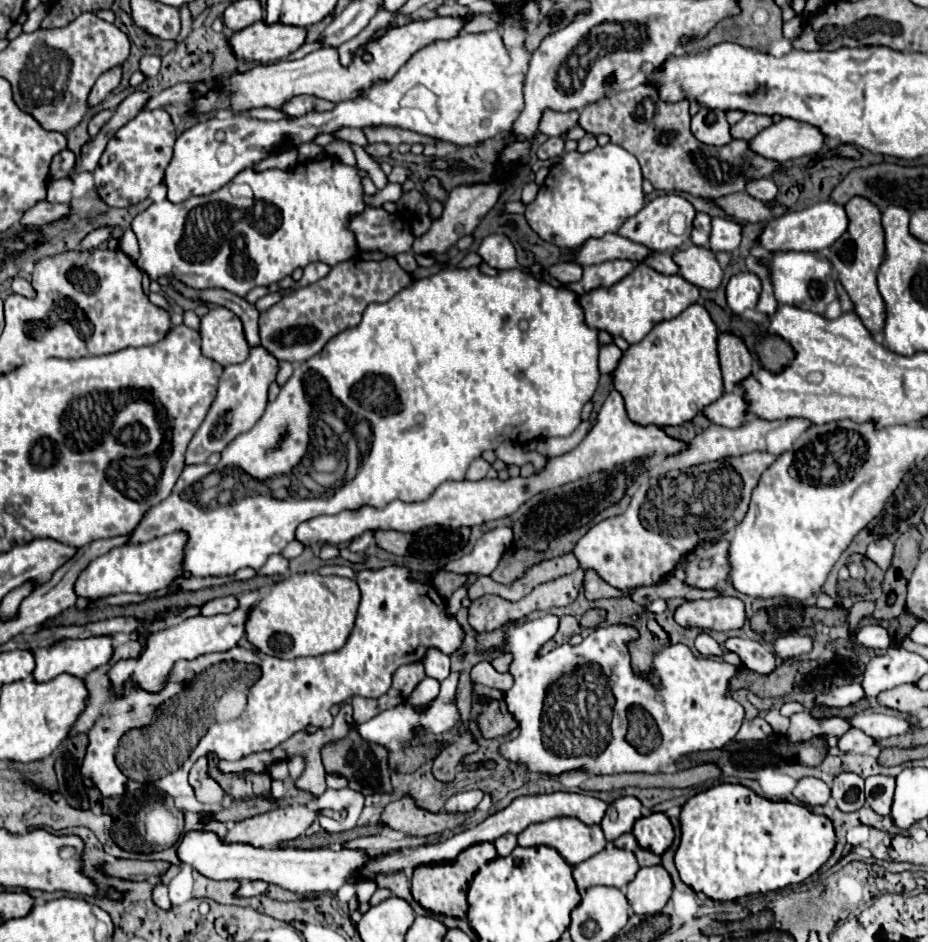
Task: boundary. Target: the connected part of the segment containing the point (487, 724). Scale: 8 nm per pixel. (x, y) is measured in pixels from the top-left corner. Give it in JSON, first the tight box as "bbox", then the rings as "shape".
{"bbox":[478,702,518,738],"shape":[[[490,702],[486,708],[486,714],[478,716],[478,726],[480,726],[484,738],[506,736],[518,728],[518,724],[507,710],[505,702],[501,706],[498,702]]]}

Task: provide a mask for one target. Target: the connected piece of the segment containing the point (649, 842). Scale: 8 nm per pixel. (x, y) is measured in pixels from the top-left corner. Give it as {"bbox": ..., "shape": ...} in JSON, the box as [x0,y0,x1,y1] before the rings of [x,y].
{"bbox":[632,814,674,856],"shape":[[[650,814],[650,816],[640,818],[634,824],[632,834],[636,836],[636,840],[642,848],[646,848],[658,856],[662,856],[674,840],[674,828],[672,828],[670,820],[666,818],[666,814]]]}

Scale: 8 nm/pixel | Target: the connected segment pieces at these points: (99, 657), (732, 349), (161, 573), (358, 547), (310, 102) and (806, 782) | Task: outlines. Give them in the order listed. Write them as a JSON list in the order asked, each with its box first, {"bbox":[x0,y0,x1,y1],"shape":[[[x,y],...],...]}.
[{"bbox":[32,638,112,682],"shape":[[[86,638],[86,640],[62,640],[50,648],[34,652],[36,668],[32,672],[36,682],[48,682],[58,674],[72,674],[84,678],[88,672],[104,666],[112,658],[112,638]]]},{"bbox":[718,334,754,392],"shape":[[[720,334],[718,354],[724,376],[724,388],[726,392],[732,392],[736,386],[740,386],[740,380],[746,380],[752,374],[754,358],[748,352],[746,344],[734,334]]]},{"bbox":[74,532,188,600],"shape":[[[172,532],[168,536],[158,536],[156,540],[144,544],[124,544],[120,548],[112,548],[104,556],[98,556],[80,572],[74,584],[74,592],[80,598],[98,600],[102,596],[112,596],[120,592],[136,592],[136,594],[152,594],[160,588],[168,588],[176,578],[182,576],[182,560],[184,548],[188,542],[186,532]]]},{"bbox":[349,531,374,553],"shape":[[[366,531],[362,536],[354,539],[350,545],[349,550],[354,553],[364,553],[366,548],[374,542],[374,531]]]},{"bbox":[280,96,334,116],"shape":[[[294,96],[292,100],[284,102],[280,106],[280,112],[284,112],[286,116],[304,116],[306,112],[314,112],[314,110],[332,110],[334,104],[316,96]]]},{"bbox":[792,778,830,806],"shape":[[[802,778],[792,794],[806,806],[818,806],[830,800],[830,786],[820,778]]]}]

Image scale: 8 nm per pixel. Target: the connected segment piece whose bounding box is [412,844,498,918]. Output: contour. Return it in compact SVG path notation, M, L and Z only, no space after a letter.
M474 844L472 848L460 852L460 856L452 864L436 864L436 866L418 866L412 876L412 896L414 900L434 912L434 914L444 914L452 918L464 918L468 912L468 902L466 902L466 892L468 892L468 882L472 876L480 870L482 864L494 860L496 848L494 844Z

